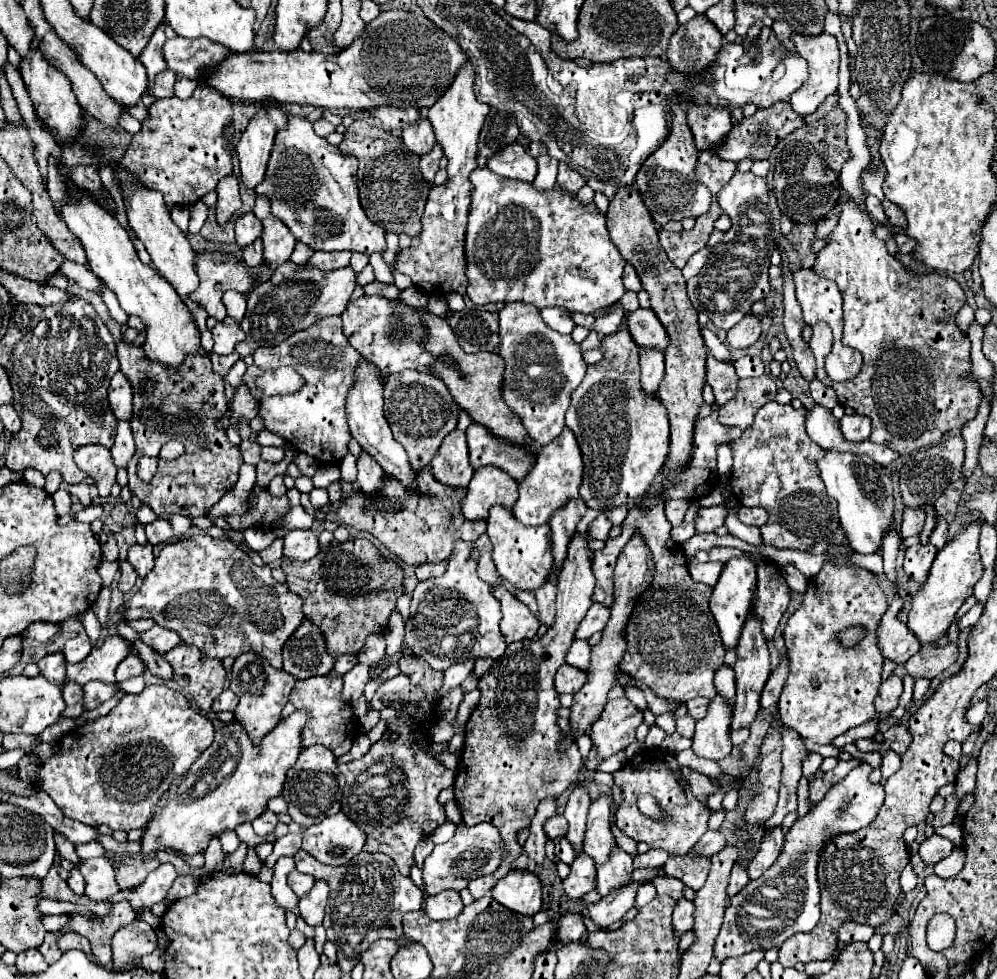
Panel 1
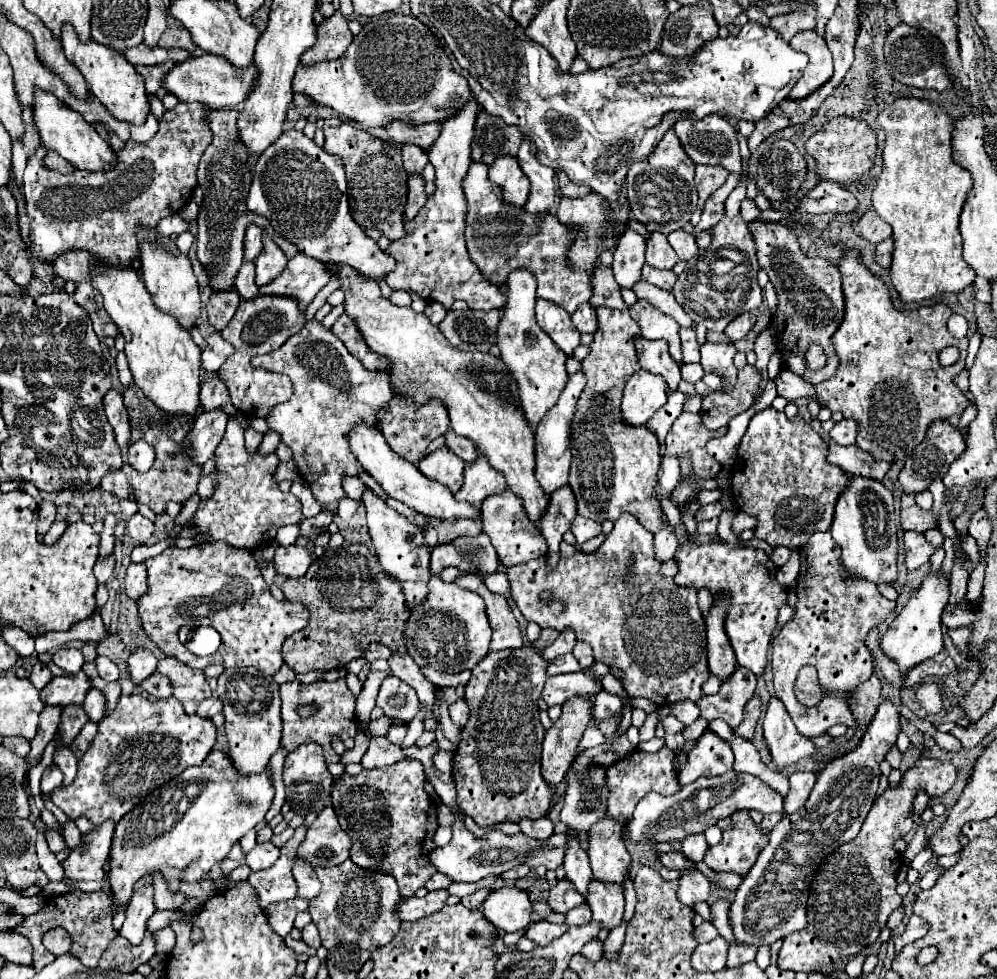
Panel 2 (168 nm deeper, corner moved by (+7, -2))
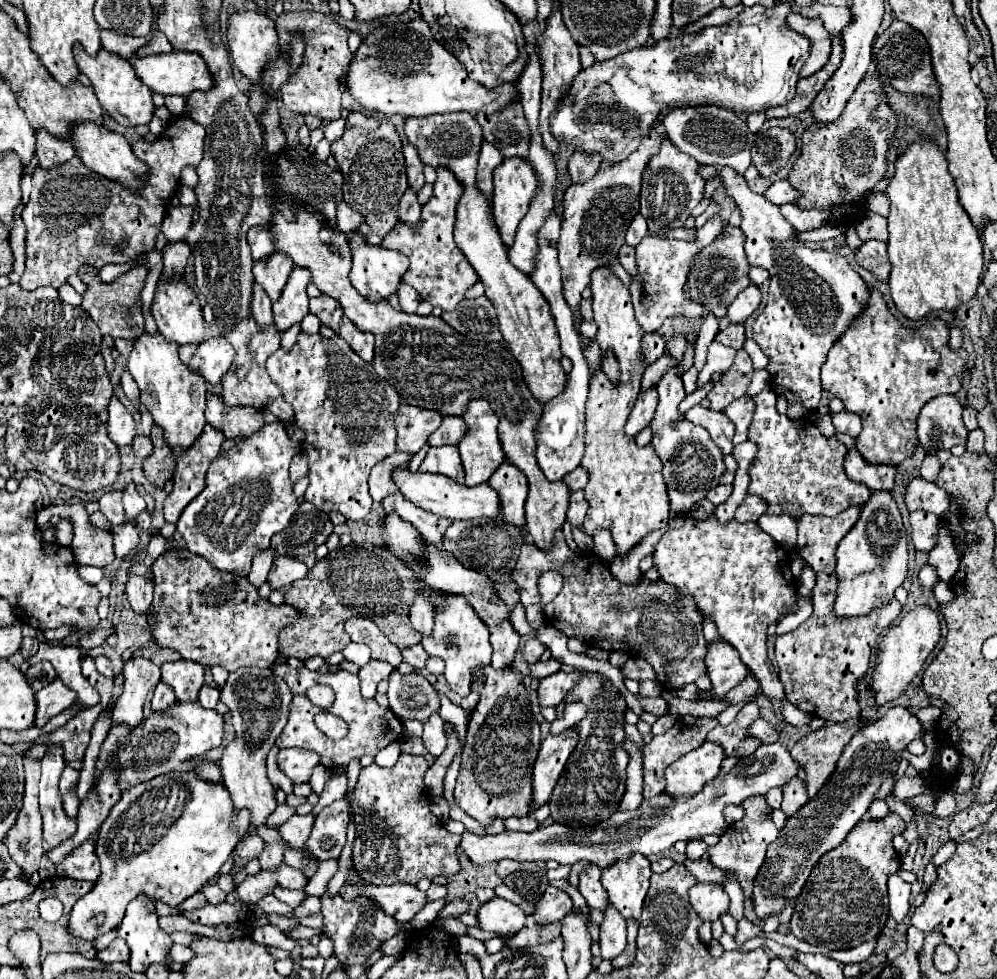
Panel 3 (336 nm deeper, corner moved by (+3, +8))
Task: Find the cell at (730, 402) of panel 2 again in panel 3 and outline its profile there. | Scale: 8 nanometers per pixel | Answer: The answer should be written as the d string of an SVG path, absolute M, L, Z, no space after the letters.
M738 350L730 372L724 374L722 380L716 382L714 388L708 394L710 410L724 412L730 402L734 402L736 398L744 396L748 386L750 386L752 372L754 372L754 368L752 368L752 360L750 360L748 352L746 350Z

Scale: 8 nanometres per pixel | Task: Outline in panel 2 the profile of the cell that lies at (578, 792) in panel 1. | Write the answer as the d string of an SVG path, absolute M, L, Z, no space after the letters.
M572 838L572 842L568 842L564 870L566 870L566 878L574 884L574 888L582 896L586 896L588 894L588 882L592 882L594 876L590 870L588 854L580 848L580 842L576 838Z

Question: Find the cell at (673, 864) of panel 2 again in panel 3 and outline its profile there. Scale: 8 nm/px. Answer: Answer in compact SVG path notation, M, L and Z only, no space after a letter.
M684 860L686 870L700 882L716 882L722 884L724 882L724 872L720 868L716 868L710 860Z

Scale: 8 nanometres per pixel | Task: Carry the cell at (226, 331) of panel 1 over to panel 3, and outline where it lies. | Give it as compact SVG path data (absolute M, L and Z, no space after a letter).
M210 336L198 346L196 354L190 360L190 368L200 370L204 380L214 386L230 370L234 356L236 350L222 336Z

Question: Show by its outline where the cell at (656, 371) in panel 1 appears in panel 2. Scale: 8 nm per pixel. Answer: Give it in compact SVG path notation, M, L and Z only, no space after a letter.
M640 370L624 388L620 420L624 420L628 426L644 426L652 414L666 404L666 398L668 392L664 378L658 378L648 370Z

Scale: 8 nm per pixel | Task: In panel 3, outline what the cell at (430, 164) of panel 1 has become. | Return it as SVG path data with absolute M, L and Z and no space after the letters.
M408 188L408 190L404 192L400 204L398 204L398 216L400 216L402 222L414 224L414 222L420 220L420 208L422 208L422 206L420 206L420 202L418 202L416 190Z

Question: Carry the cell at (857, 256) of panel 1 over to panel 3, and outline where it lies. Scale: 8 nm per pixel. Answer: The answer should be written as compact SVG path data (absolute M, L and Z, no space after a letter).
M868 288L868 304L856 316L848 332L836 340L826 364L822 366L822 388L832 396L838 396L846 410L856 412L862 418L862 432L856 438L858 452L872 464L900 464L914 454L918 446L916 440L916 418L920 408L942 394L956 394L962 388L962 378L966 372L968 352L964 348L950 348L950 326L942 318L924 322L920 328L906 328L892 312L878 288Z

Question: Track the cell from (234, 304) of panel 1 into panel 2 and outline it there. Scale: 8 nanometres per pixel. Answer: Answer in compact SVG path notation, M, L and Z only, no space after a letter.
M214 292L210 296L206 310L208 310L208 322L216 332L224 330L226 324L232 320L238 302L240 298L236 292Z

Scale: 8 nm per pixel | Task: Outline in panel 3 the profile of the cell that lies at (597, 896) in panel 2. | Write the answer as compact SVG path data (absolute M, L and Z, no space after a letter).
M608 902L600 924L600 948L604 960L614 960L626 948L626 922L624 916Z

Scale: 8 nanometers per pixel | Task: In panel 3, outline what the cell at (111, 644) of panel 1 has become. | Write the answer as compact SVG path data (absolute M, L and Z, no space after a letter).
M56 678L52 684L36 692L36 702L38 702L36 726L42 728L52 716L76 704L76 692L72 692L68 686L64 686L62 680Z

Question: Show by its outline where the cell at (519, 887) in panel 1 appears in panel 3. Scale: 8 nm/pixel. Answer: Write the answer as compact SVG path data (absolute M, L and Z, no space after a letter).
M494 896L492 900L480 906L478 918L482 930L498 932L502 936L512 936L526 926L528 914L520 906L512 904L510 900Z

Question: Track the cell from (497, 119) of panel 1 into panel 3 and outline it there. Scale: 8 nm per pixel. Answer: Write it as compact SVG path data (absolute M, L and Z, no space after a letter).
M518 100L494 114L478 112L476 122L482 126L484 140L496 146L502 156L510 158L528 154L528 126Z

